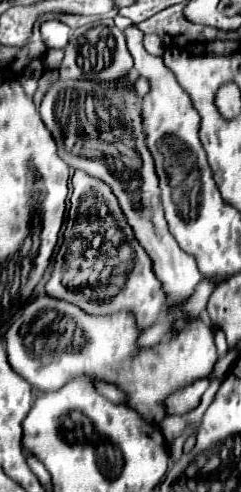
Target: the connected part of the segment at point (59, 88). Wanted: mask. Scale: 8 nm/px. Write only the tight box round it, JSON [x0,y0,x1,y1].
[39,70,201,304]

